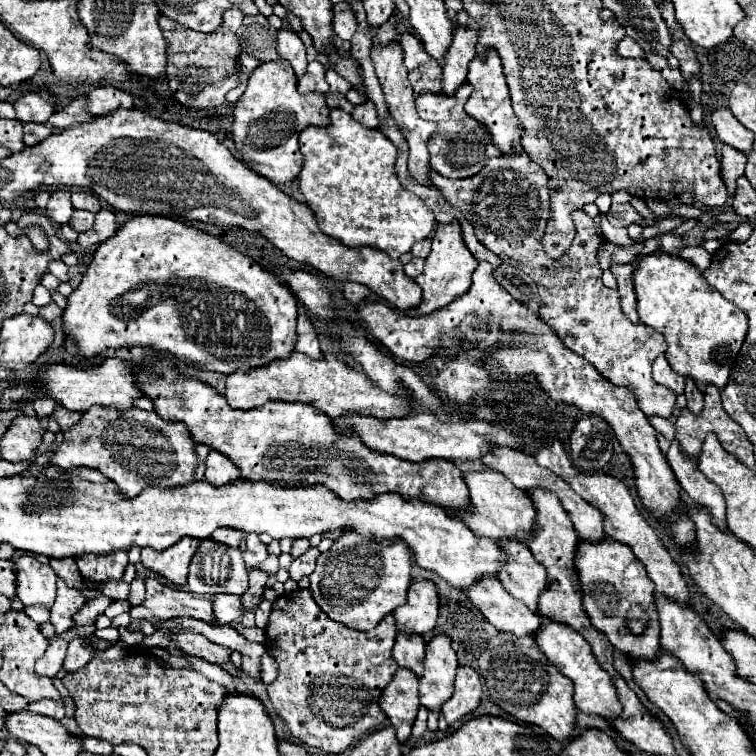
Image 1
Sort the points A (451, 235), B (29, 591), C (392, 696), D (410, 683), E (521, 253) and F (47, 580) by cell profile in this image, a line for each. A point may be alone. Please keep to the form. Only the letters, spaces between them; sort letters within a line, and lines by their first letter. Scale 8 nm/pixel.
A
B F
C D
E

